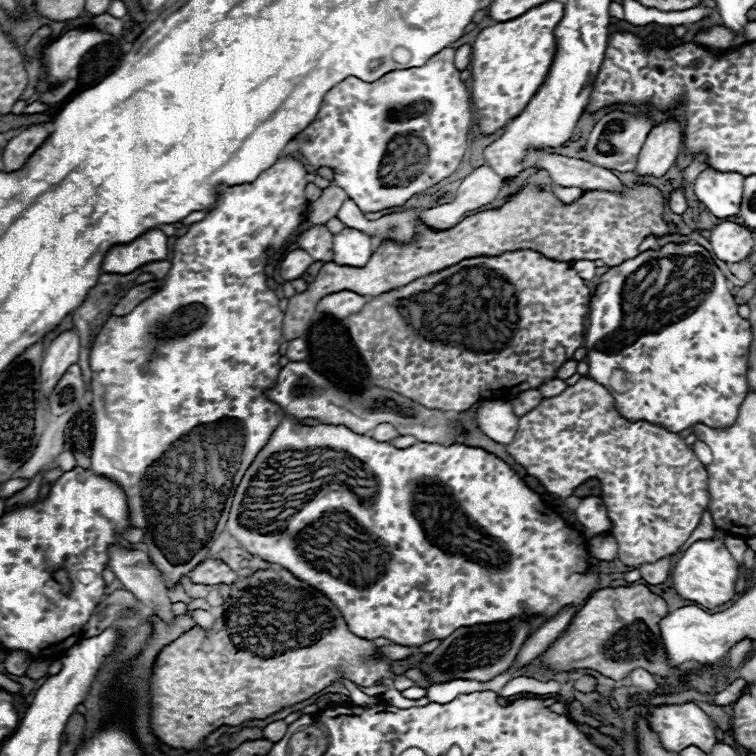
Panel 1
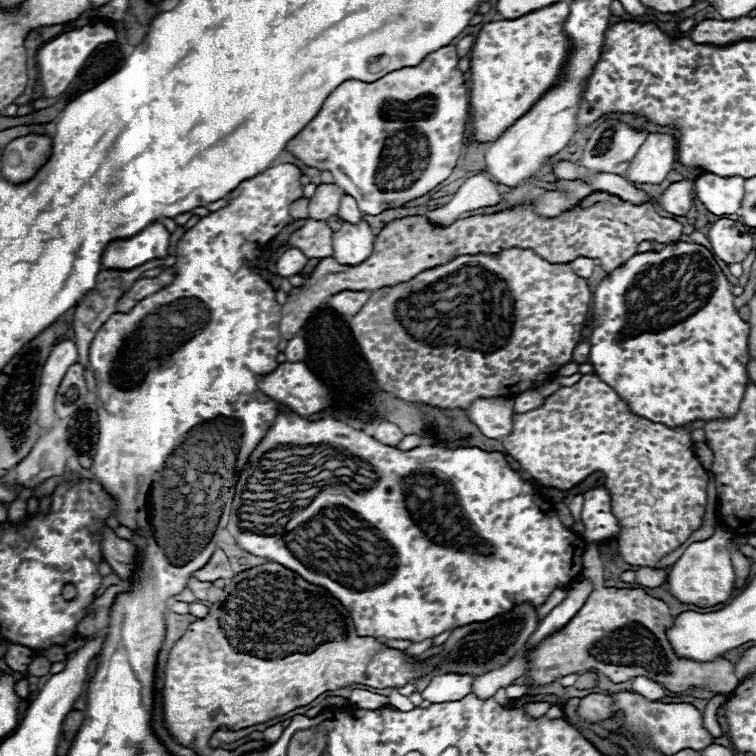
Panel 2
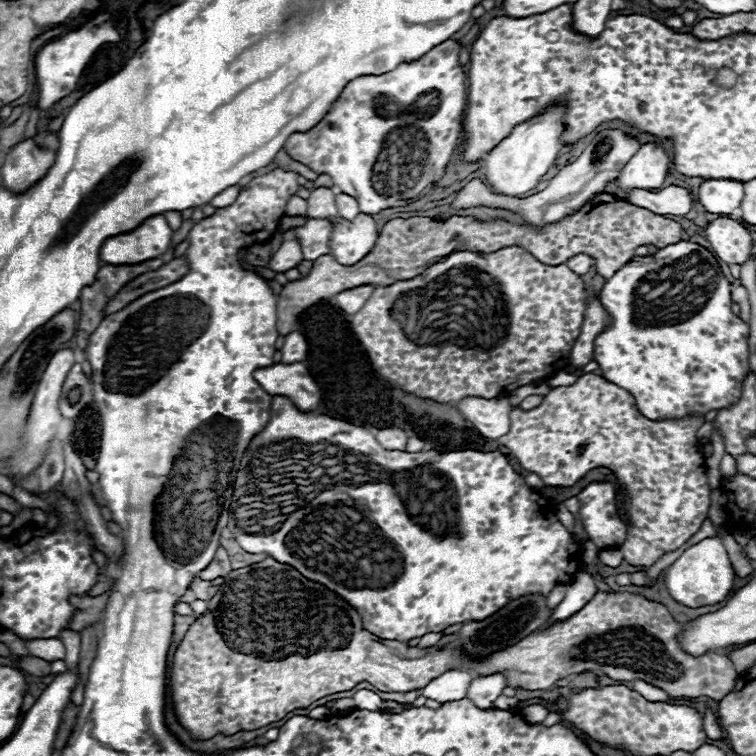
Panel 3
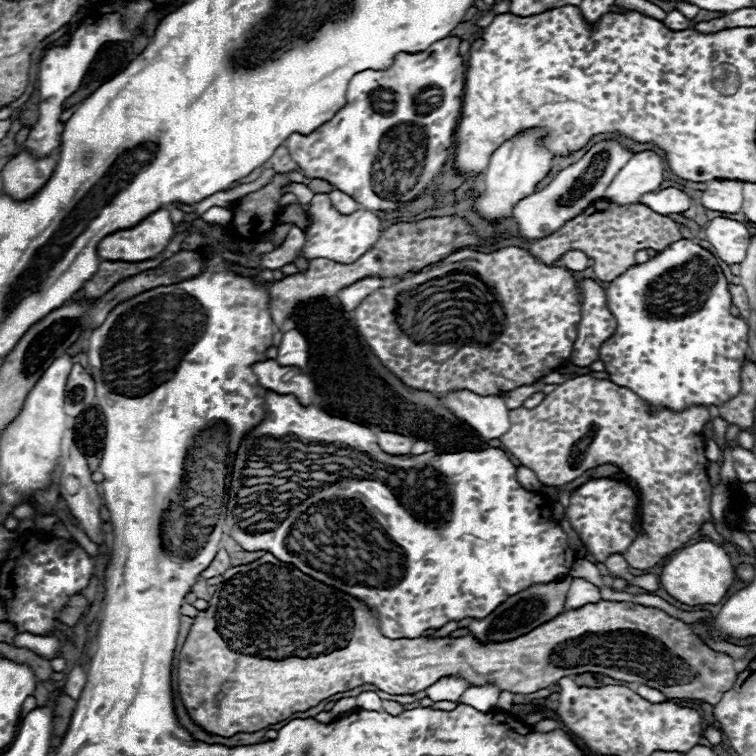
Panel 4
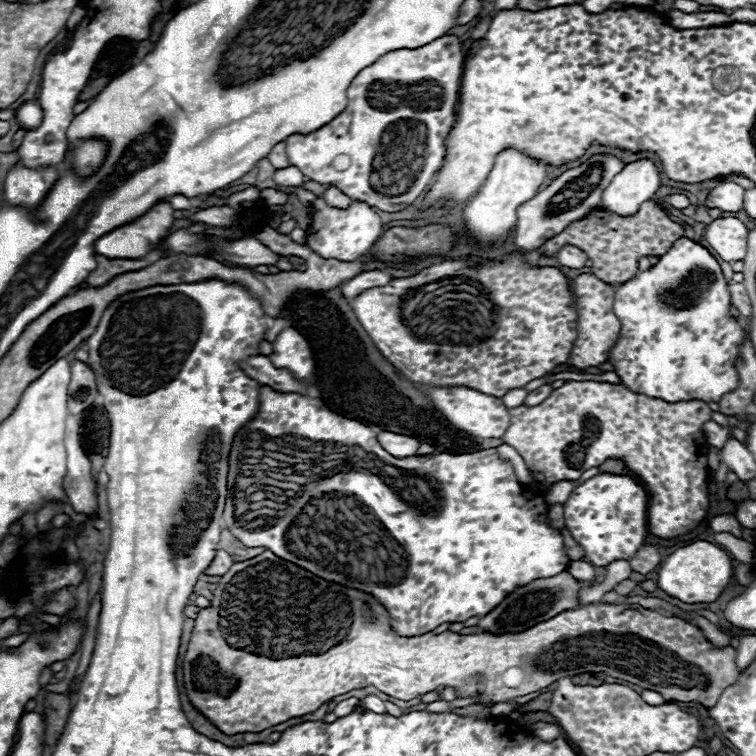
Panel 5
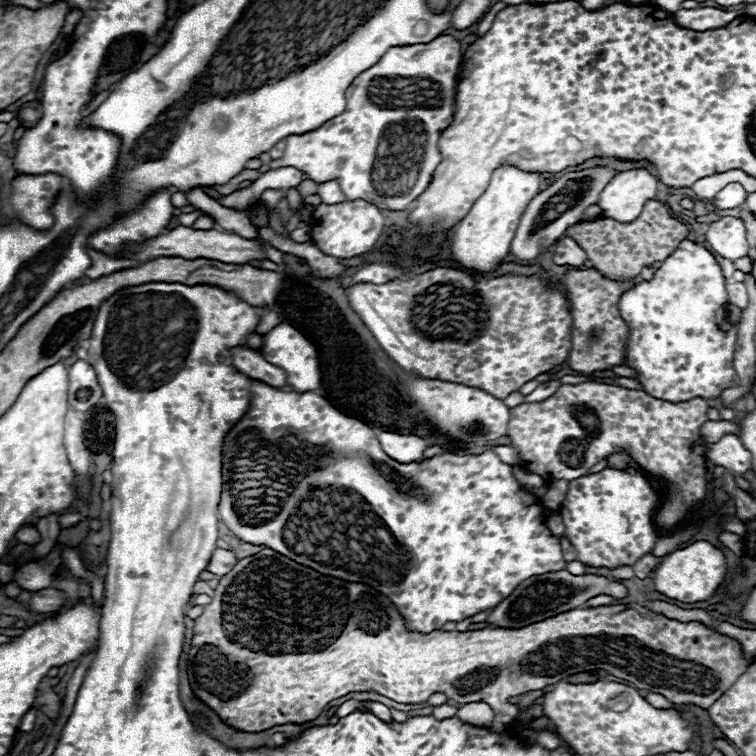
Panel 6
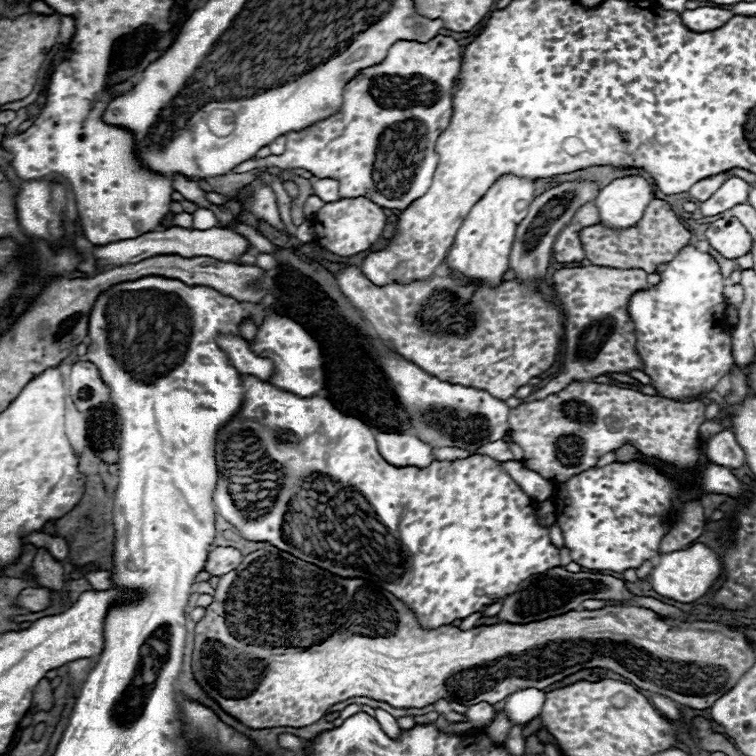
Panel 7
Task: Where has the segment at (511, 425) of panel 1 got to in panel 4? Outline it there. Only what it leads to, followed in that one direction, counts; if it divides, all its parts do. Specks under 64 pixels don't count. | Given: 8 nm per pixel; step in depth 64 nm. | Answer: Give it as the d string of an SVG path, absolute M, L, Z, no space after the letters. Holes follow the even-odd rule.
M470 390L450 392L440 398L442 404L482 438L500 438L510 428L508 408L502 396L480 396Z

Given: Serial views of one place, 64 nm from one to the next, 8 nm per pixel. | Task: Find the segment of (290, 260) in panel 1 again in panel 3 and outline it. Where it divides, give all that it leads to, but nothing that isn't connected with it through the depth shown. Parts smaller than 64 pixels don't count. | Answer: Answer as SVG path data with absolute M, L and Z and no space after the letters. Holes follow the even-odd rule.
M286 240L278 248L278 252L268 260L268 268L274 272L284 272L284 270L296 268L302 260L304 260L304 256L300 250L300 242L298 240Z

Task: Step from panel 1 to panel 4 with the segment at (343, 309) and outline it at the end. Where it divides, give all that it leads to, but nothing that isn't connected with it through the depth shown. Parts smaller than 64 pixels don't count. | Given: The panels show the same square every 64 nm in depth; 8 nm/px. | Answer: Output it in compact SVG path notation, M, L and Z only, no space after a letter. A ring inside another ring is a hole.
M368 276L368 278L362 278L358 282L354 282L352 286L346 286L338 292L338 300L342 302L342 306L346 310L354 310L370 292L374 292L376 288L384 286L384 278L378 278L378 276Z

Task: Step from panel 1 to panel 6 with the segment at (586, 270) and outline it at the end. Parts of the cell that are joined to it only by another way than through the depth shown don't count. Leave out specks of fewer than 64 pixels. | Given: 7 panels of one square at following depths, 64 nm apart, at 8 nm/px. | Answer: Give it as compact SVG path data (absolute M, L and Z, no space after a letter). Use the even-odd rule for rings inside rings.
M564 236L556 246L554 246L554 262L556 264L568 264L568 266L582 266L586 262L586 252L578 246L576 240L570 236Z

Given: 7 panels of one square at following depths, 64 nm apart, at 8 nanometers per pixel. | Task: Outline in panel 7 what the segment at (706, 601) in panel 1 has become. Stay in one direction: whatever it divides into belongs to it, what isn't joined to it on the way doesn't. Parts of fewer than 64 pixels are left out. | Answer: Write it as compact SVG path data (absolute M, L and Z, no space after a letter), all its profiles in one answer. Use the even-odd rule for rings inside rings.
M694 544L686 550L660 554L656 560L656 566L650 572L650 582L652 582L652 588L666 598L672 598L678 602L694 602L710 590L710 586L720 576L720 572L722 572L722 564L718 556L708 546Z

